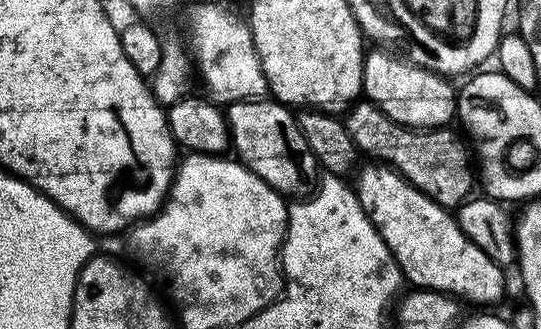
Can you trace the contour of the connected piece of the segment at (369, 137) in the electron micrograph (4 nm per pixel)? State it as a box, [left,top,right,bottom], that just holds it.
[344,100,474,210]

